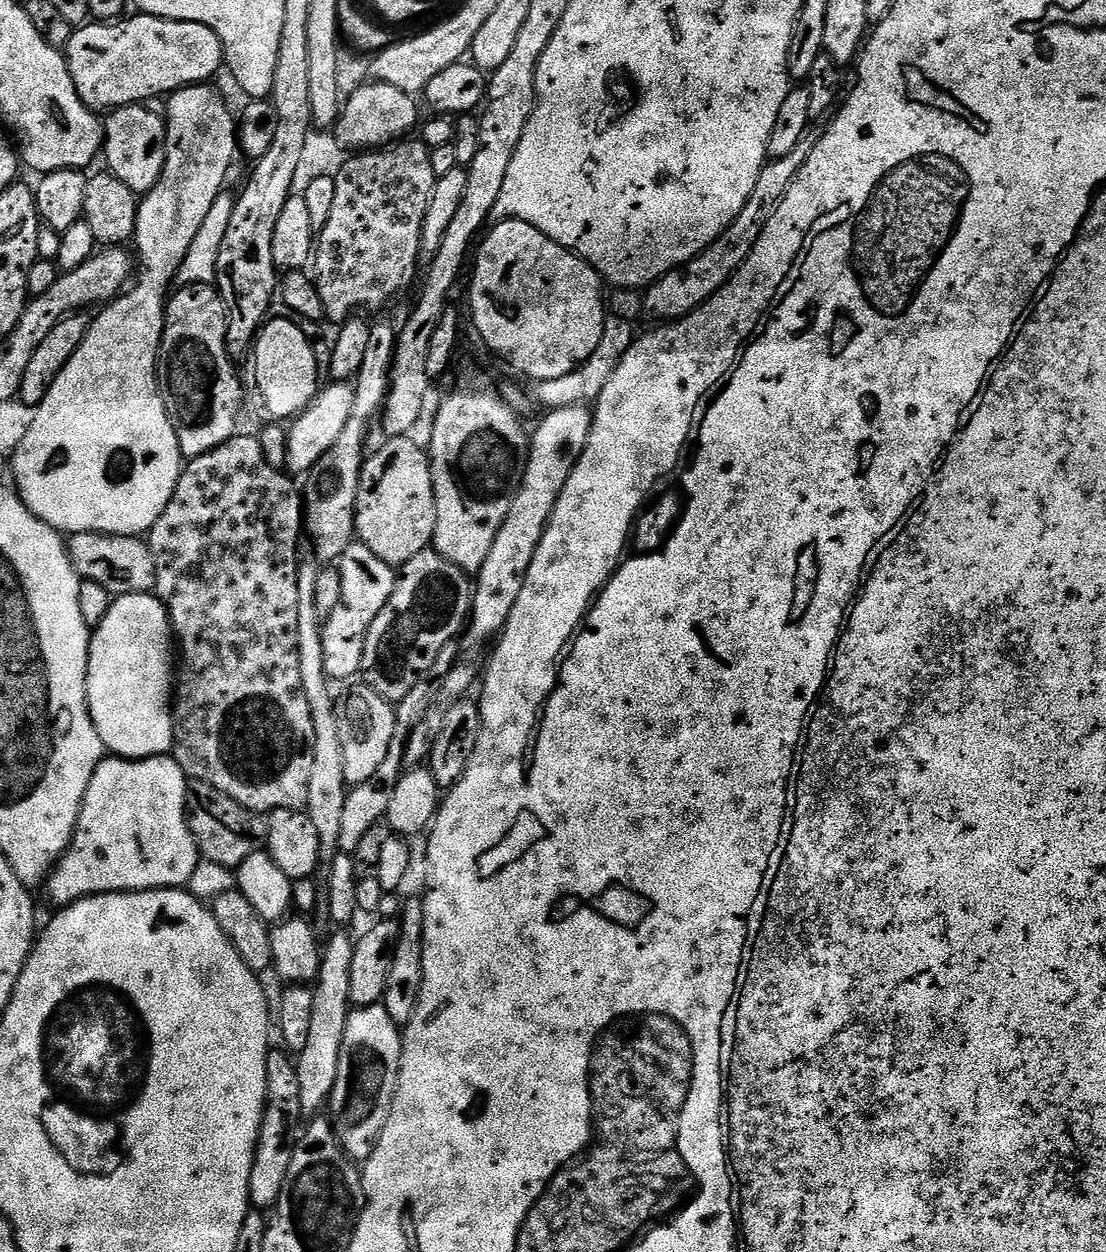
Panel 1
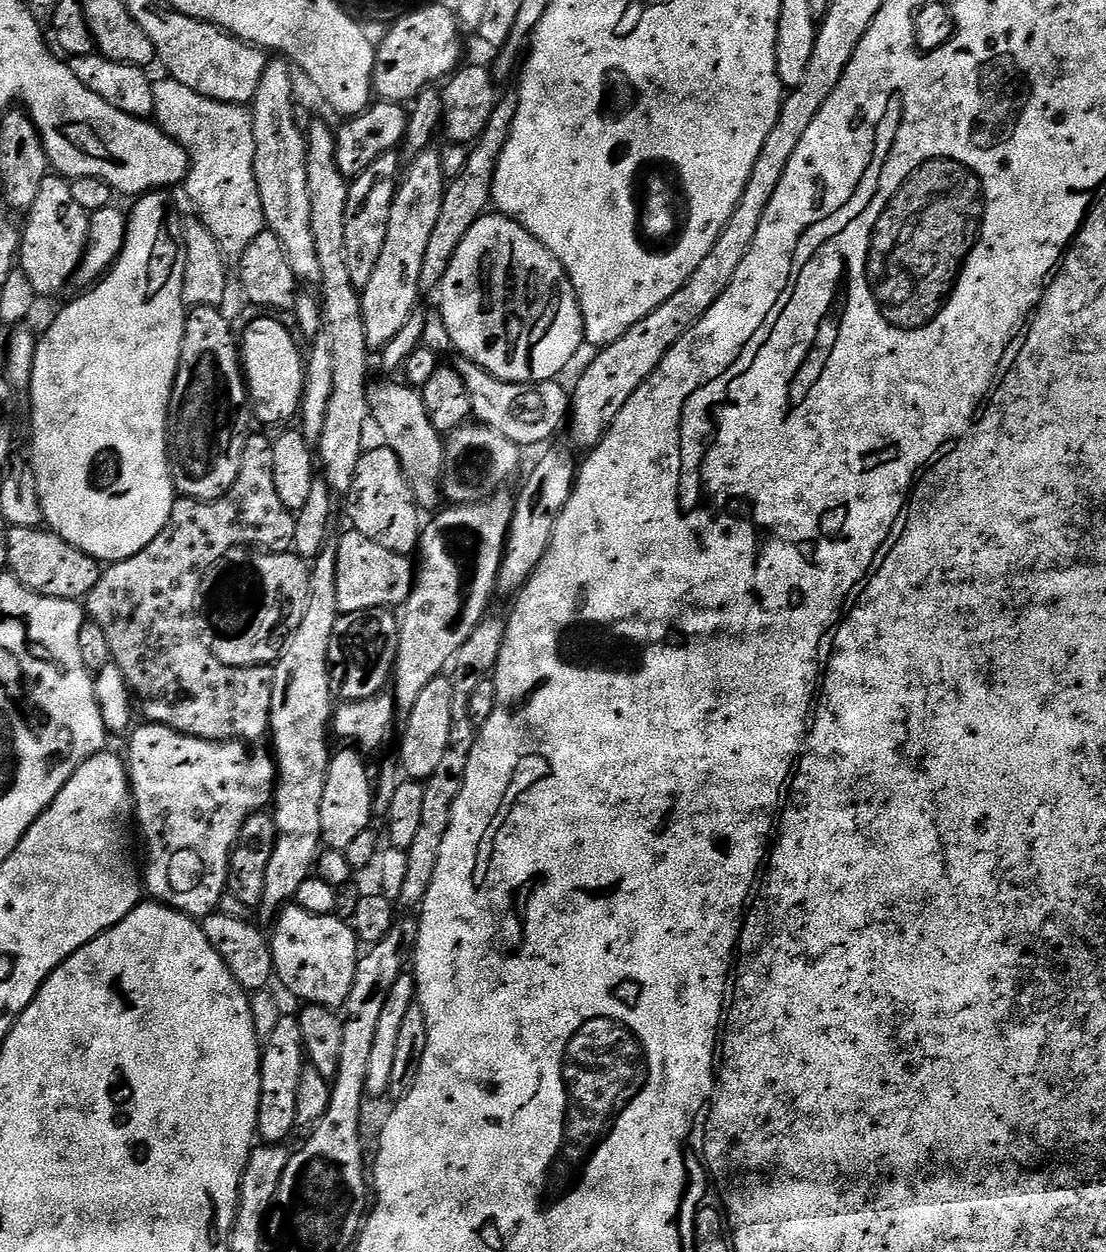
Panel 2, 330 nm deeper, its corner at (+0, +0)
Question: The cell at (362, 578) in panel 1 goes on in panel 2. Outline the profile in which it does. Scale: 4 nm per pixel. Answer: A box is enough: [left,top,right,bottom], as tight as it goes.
[335,530,414,613]

